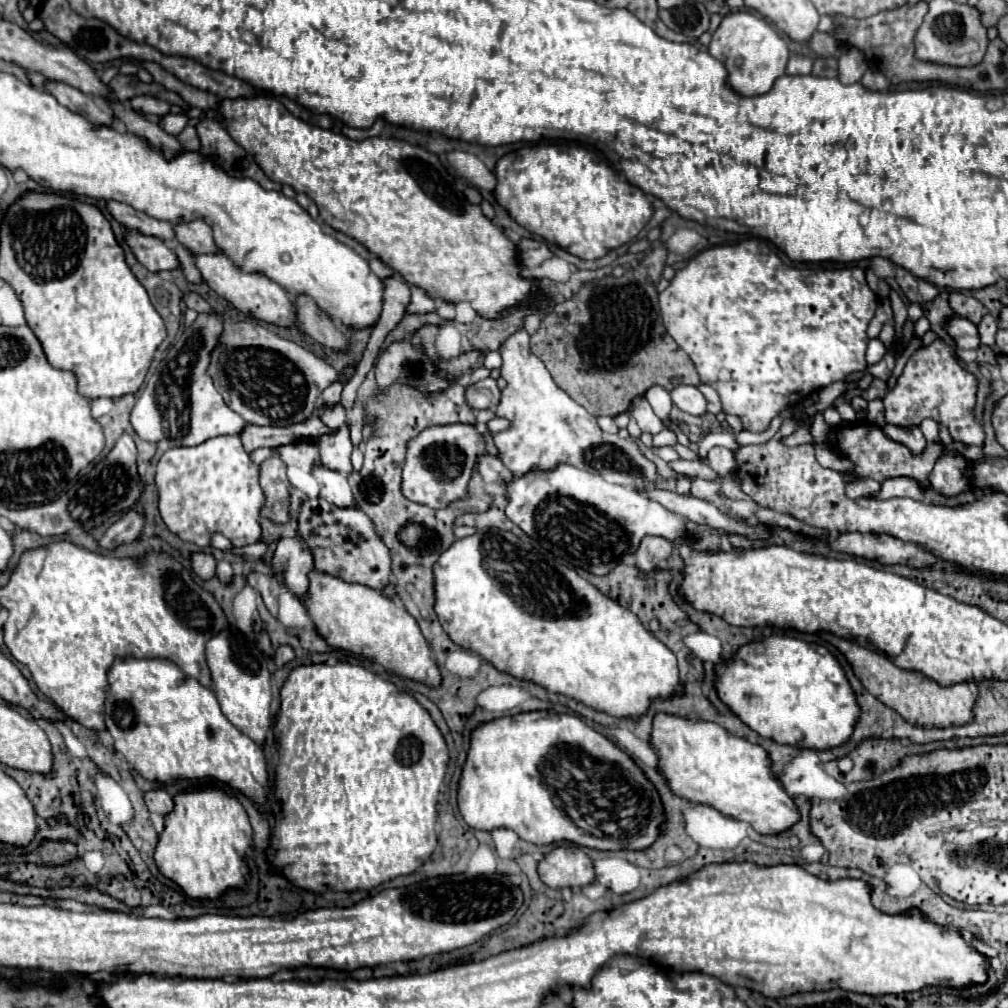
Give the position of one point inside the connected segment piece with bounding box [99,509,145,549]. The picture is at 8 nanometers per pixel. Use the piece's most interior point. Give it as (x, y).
(128, 526)

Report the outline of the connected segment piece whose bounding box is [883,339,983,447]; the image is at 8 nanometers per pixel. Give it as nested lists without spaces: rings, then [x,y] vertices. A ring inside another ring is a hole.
[[[935,339],[929,347],[921,347],[915,351],[897,385],[885,395],[885,421],[901,427],[919,425],[923,419],[931,417],[937,423],[945,425],[955,441],[963,441],[969,445],[983,445],[983,427],[975,423],[971,409],[975,405],[977,381],[971,373],[967,373],[953,357],[951,347],[947,347],[941,339]]]

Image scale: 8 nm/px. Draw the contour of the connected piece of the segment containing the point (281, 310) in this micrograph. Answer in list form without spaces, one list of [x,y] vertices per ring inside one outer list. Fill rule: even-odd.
[[[223,251],[219,253],[193,253],[195,265],[201,271],[205,283],[223,299],[227,299],[231,305],[235,305],[245,315],[251,315],[255,319],[275,323],[275,325],[295,325],[295,313],[291,299],[287,297],[287,291],[279,287],[275,281],[267,279],[261,273],[245,273],[241,271]]]

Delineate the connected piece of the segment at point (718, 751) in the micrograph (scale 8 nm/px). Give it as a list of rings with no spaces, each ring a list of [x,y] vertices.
[[[655,713],[651,729],[651,747],[659,757],[659,773],[665,777],[669,789],[691,803],[709,805],[723,815],[735,817],[753,825],[759,833],[779,833],[799,821],[793,799],[779,787],[773,773],[769,773],[769,757],[761,745],[749,743],[743,737],[731,735],[725,727],[713,721],[687,721],[687,717],[675,717],[671,713]]]

